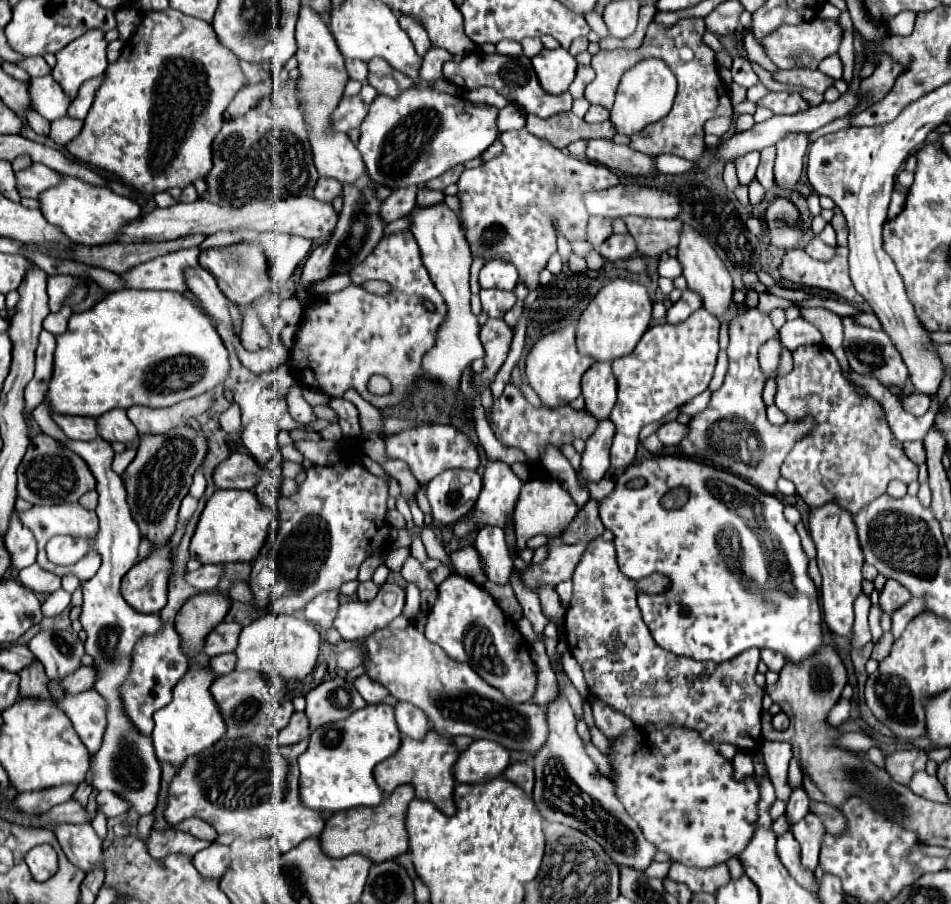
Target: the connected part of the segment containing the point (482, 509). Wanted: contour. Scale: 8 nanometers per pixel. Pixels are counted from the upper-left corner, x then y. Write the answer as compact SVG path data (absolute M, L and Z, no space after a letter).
M487 462L485 472L483 472L483 490L481 490L481 494L477 498L477 506L473 508L471 516L467 516L461 522L453 524L453 534L457 538L467 538L473 532L481 530L481 526L499 526L499 528L505 530L505 526L509 522L513 522L513 510L515 510L521 486L523 486L523 482L513 474L513 470L507 464Z

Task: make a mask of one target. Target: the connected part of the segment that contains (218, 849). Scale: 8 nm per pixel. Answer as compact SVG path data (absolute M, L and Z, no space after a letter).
M213 842L209 848L197 852L193 860L195 860L195 868L205 878L217 878L217 880L221 880L223 874L225 874L225 870L233 862L233 854L231 854L229 846Z

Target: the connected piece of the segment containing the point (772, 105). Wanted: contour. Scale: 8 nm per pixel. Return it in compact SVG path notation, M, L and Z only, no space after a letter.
M767 92L759 102L757 108L765 106L773 114L797 114L809 110L809 104L803 100L801 94L795 92Z

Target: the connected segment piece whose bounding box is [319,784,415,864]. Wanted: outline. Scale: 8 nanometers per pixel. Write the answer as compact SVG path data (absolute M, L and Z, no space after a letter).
M405 784L397 786L397 790L393 790L393 794L375 808L353 808L335 812L327 820L319 836L321 848L331 858L343 858L345 854L365 854L365 858L369 858L375 864L397 858L409 848L409 838L405 832L405 810L413 798L415 798L413 788Z

